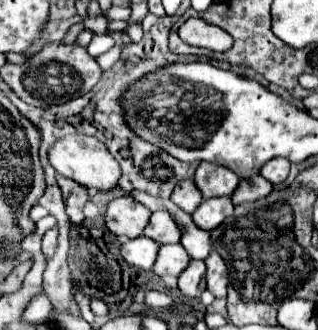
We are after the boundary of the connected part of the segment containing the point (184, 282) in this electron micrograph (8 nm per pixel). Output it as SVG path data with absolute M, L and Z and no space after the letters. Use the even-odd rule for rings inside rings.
M190 261L190 265L182 271L182 275L178 279L178 289L186 297L200 297L200 293L206 289L204 277L206 277L206 263Z

